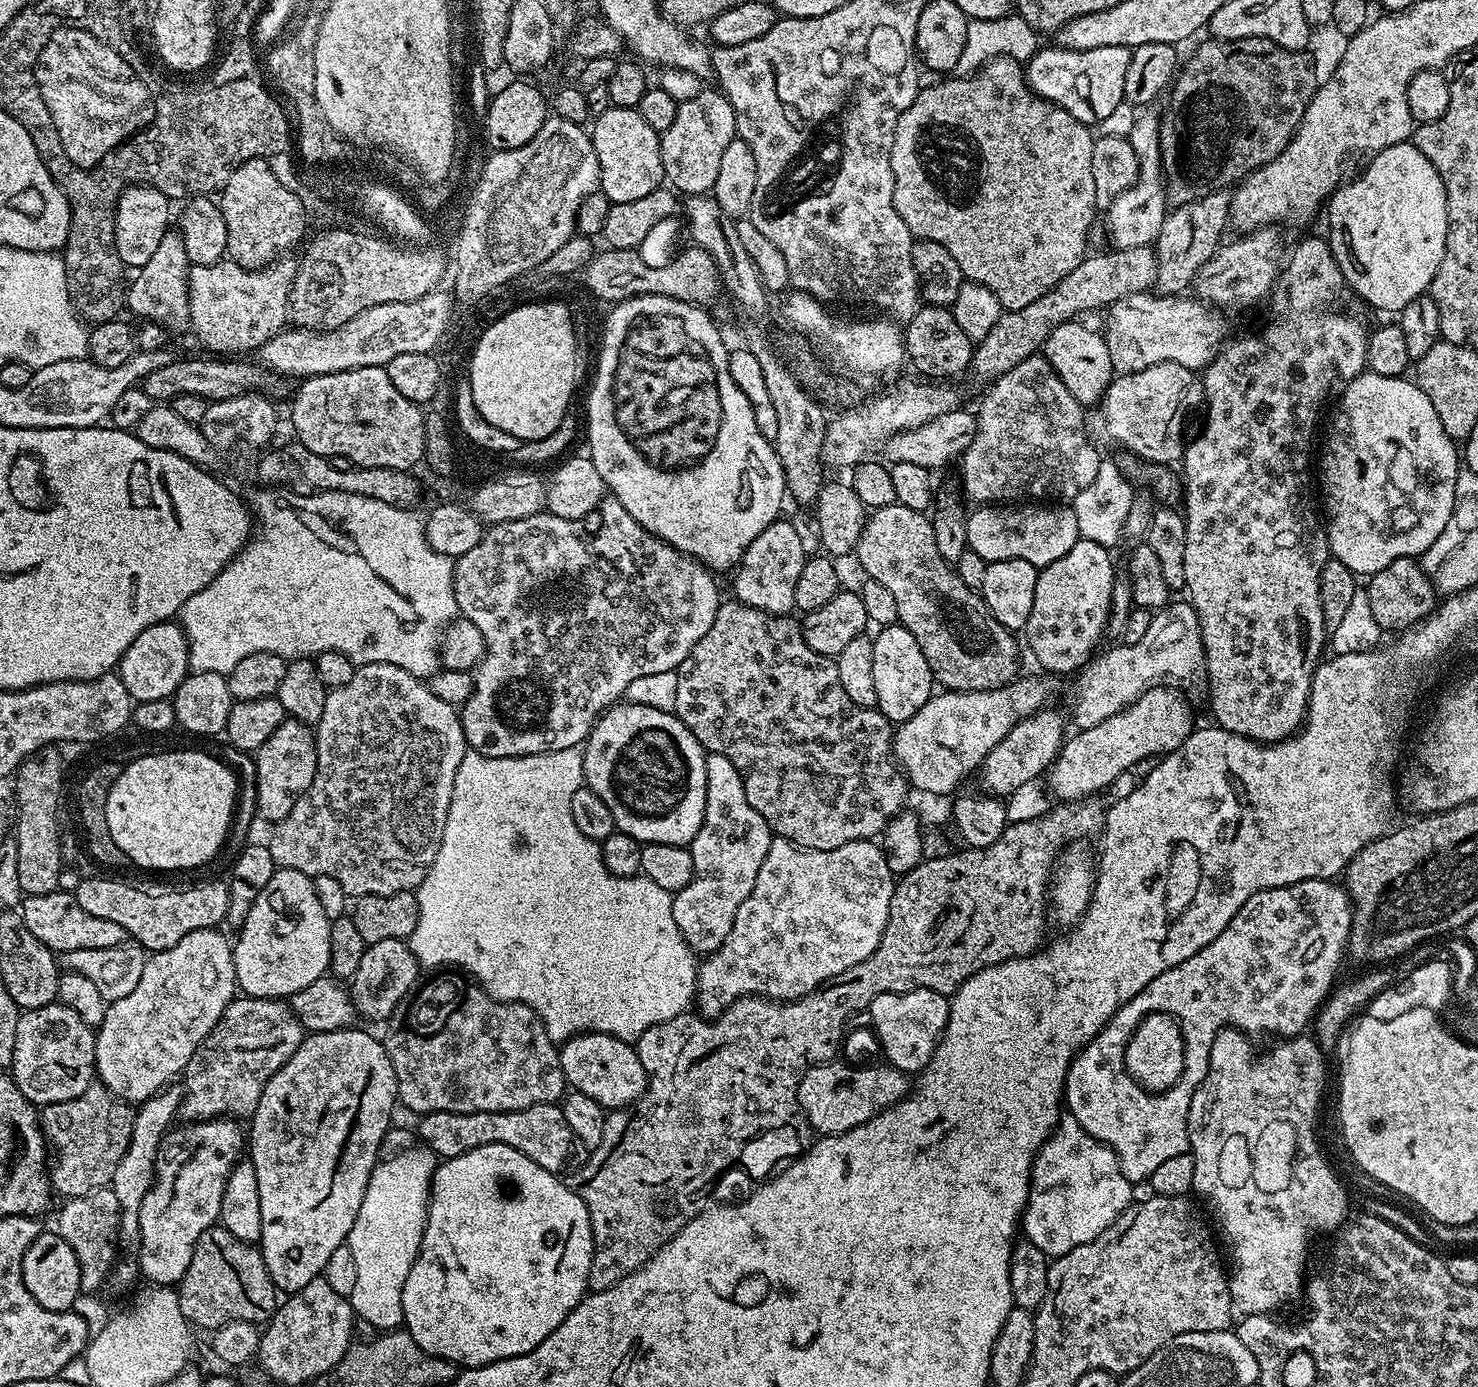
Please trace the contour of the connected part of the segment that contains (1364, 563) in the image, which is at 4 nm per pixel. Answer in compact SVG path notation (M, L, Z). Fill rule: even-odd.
M1367 370L1357 374L1353 380L1349 380L1344 385L1342 391L1339 393L1338 400L1340 399L1340 405L1336 408L1336 417L1332 420L1332 433L1328 436L1328 441L1324 444L1324 457L1319 457L1318 460L1318 484L1324 487L1324 504L1322 500L1322 508L1326 513L1326 531L1328 533L1328 551L1338 561L1344 563L1351 572L1357 577L1369 578L1375 575L1376 572L1386 569L1386 566L1390 565L1390 562L1394 562L1398 558L1406 558L1407 556L1420 558L1423 557L1424 551L1434 543L1438 538L1438 534L1442 534L1442 530L1446 530L1446 522L1450 522L1452 517L1452 511L1456 509L1456 495L1454 494L1454 486L1456 485L1456 479L1458 474L1462 471L1462 460L1458 455L1458 444L1457 441L1452 440L1446 434L1446 430L1442 430L1442 422L1438 422L1438 413L1434 411L1434 405L1430 402L1430 398L1426 398L1424 391L1418 387L1411 379L1405 378L1404 376L1387 376L1386 374L1374 374Z

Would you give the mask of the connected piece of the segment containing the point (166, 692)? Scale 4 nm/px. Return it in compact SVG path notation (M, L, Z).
M176 622L155 624L142 630L142 634L130 642L118 665L122 686L126 686L136 702L154 702L175 696L178 686L188 677L189 671L188 639L184 637L183 628Z

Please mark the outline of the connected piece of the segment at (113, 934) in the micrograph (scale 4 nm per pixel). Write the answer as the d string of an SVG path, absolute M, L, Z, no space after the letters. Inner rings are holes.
M57 890L37 896L25 895L18 911L30 929L30 934L34 934L38 942L42 942L51 952L57 954L70 950L102 950L105 946L118 946L126 940L124 928L118 926L118 922L97 918L87 910L82 910L71 891Z

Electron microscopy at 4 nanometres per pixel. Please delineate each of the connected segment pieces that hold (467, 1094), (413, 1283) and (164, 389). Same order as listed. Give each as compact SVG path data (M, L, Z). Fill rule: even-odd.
M440 970L435 974L426 976L417 979L416 985L405 994L402 1002L398 1002L398 1006L392 1011L392 1019L387 1025L387 1028L389 1027L388 1033L382 1036L384 1049L390 1058L390 1066L394 1066L396 1095L403 1107L405 1104L410 1111L416 1112L415 1114L427 1114L429 1112L474 1114L475 1112L513 1112L514 1110L526 1110L535 1104L554 1104L563 1101L566 1095L566 1081L560 1065L559 1047L548 1037L546 1026L540 1021L538 1014L534 1010L530 1010L530 1006L505 1004L503 1000L496 1000L489 992L485 992L479 984L465 978L456 970Z
M501 1144L478 1146L478 1150L470 1150L461 1156L449 1156L437 1163L436 1173L432 1175L432 1195L428 1197L428 1221L420 1243L420 1255L416 1257L410 1278L406 1278L406 1286L402 1290L406 1331L422 1351L464 1368L481 1368L506 1358L525 1356L530 1350L546 1342L546 1338L550 1338L550 1334L554 1334L554 1330L558 1330L558 1326L562 1326L562 1322L566 1322L566 1318L580 1305L589 1291L592 1227L582 1198L578 1198L578 1194L560 1179L557 1173L542 1170L538 1162L530 1162L526 1154Z
M174 358L171 363L154 370L142 382L142 389L152 402L171 402L182 394L198 394L206 401L225 400L247 392L262 392L277 398L287 390L289 381L285 377L268 371L259 363L247 364L244 358L208 358L212 360L182 360Z

